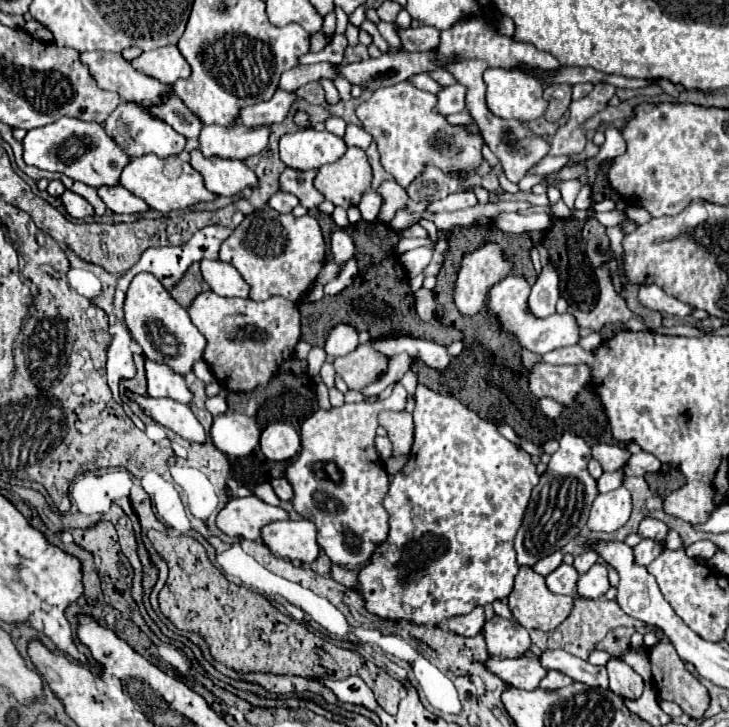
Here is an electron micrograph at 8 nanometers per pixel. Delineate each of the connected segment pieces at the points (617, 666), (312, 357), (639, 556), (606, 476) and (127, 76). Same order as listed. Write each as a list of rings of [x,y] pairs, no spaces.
[[[611,657],[605,667],[609,671],[609,689],[613,693],[631,699],[637,699],[643,693],[645,679],[633,667],[629,667],[621,657]]]
[[[313,347],[309,351],[309,355],[307,355],[307,363],[309,363],[309,375],[317,377],[321,365],[325,363],[325,351],[323,351],[323,347]]]
[[[641,539],[641,543],[633,551],[635,551],[635,563],[647,567],[663,551],[663,545],[659,545],[651,539]]]
[[[615,471],[615,473],[603,473],[599,479],[597,479],[597,487],[599,487],[599,493],[607,493],[607,491],[613,491],[617,487],[621,487],[623,483],[623,471]]]
[[[83,51],[79,61],[91,71],[91,77],[99,87],[119,93],[125,101],[137,101],[143,105],[159,103],[161,93],[171,91],[171,87],[135,71],[121,53],[111,51]]]

